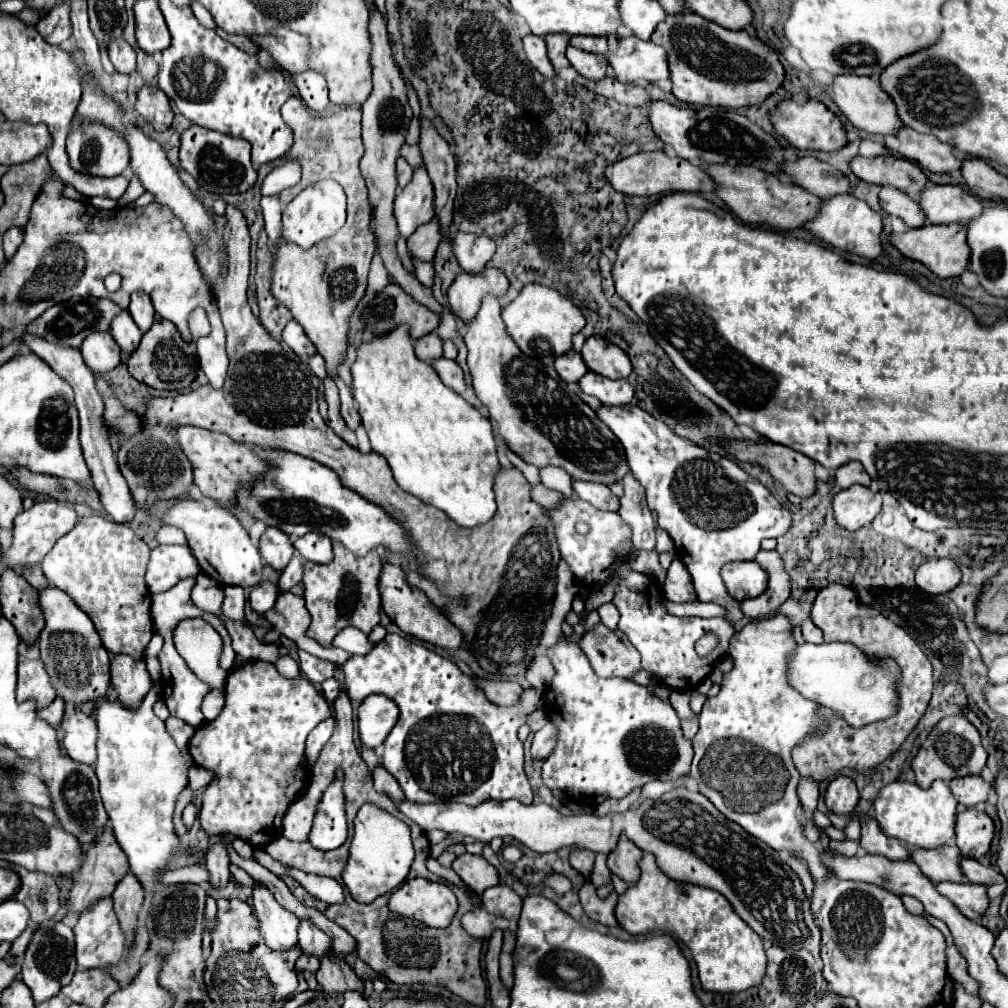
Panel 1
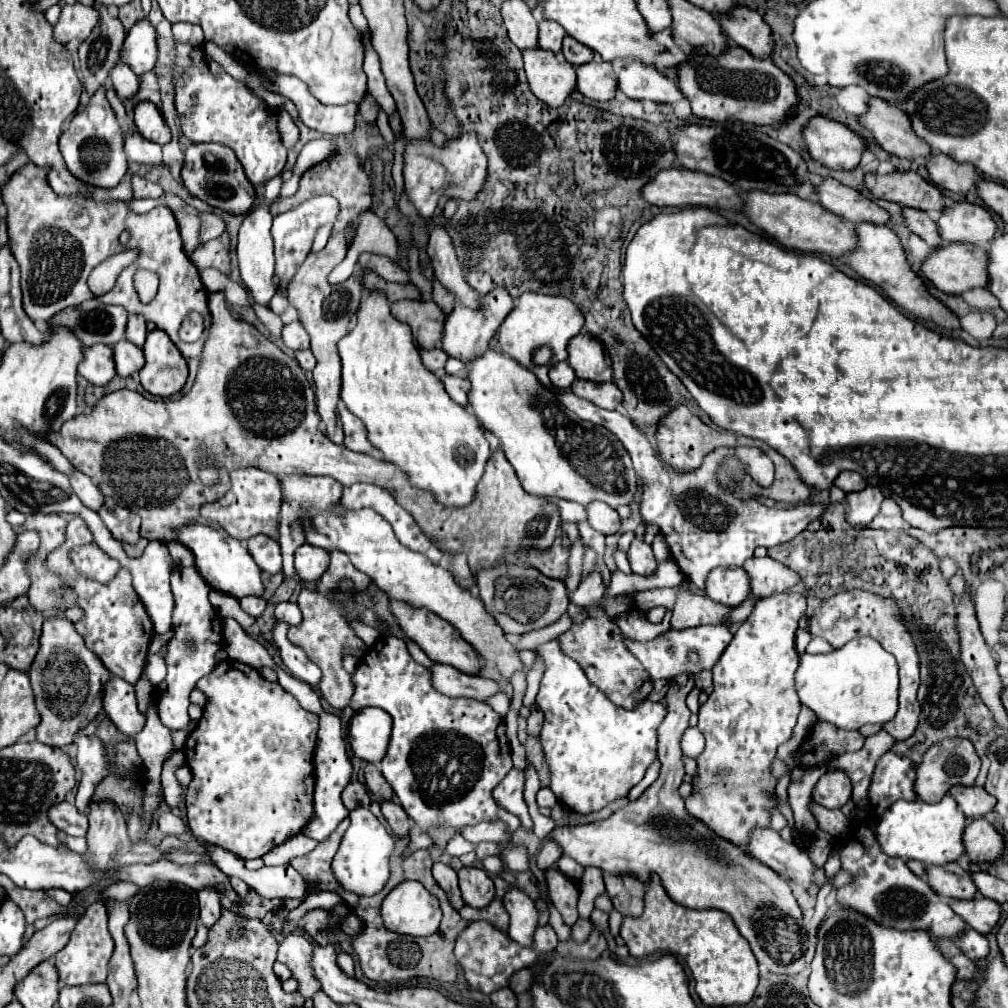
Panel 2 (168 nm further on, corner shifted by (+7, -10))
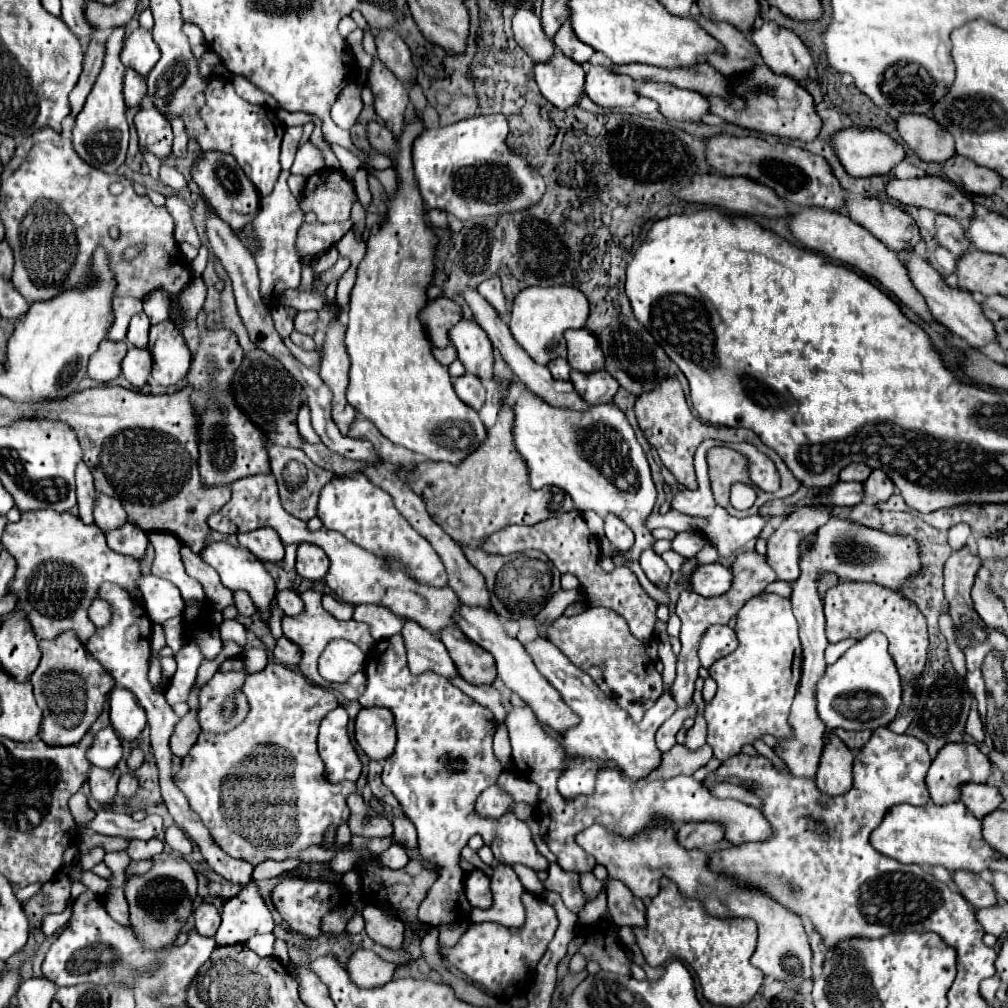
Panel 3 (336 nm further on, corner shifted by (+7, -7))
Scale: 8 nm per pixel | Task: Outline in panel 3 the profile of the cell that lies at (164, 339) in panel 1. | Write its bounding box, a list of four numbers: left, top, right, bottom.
[148,319,190,387]

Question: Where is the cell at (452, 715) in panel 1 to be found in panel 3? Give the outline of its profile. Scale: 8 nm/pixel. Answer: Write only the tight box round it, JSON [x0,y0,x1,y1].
[358,635,548,927]

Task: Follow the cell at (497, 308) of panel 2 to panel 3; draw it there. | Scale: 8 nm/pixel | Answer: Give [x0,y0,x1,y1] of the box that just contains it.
[448,319,492,377]

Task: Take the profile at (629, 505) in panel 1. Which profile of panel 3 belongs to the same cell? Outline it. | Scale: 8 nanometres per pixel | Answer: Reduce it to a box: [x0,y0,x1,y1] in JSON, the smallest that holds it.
[640,545,672,589]

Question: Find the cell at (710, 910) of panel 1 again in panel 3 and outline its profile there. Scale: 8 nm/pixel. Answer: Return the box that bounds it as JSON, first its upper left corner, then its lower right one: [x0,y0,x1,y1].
[632,879,764,1005]

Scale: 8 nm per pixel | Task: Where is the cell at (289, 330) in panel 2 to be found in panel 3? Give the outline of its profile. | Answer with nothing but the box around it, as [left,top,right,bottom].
[294,311,318,337]

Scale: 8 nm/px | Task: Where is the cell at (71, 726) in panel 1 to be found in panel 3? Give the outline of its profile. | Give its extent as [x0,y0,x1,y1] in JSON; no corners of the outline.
[86,727,122,769]

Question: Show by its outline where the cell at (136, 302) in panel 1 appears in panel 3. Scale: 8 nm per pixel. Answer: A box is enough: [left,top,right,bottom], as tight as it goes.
[128,313,150,347]

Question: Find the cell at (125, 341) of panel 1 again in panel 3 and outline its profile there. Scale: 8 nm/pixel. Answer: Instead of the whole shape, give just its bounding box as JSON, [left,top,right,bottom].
[122,347,152,387]

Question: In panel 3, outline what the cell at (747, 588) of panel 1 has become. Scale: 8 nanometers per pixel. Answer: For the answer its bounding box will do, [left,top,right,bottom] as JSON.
[692,563,734,597]

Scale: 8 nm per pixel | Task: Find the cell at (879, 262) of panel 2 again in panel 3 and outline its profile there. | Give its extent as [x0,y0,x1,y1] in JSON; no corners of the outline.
[900,249,994,347]

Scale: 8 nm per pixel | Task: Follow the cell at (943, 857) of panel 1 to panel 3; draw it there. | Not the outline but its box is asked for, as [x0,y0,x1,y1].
[952,871,996,907]

